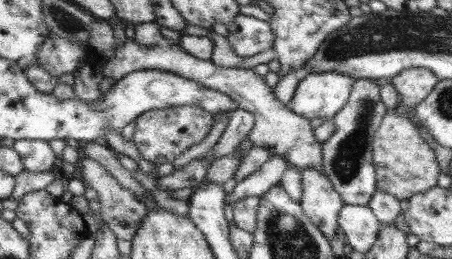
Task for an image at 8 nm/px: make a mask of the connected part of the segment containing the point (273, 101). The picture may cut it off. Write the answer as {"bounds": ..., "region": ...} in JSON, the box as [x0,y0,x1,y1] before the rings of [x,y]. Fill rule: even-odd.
{"bounds":[104,39,324,174],"region":[[[132,39],[132,42],[128,42],[128,44],[124,44],[124,46],[117,46],[116,57],[109,62],[105,62],[104,65],[105,75],[117,81],[124,79],[128,74],[153,69],[170,72],[188,78],[188,80],[194,80],[211,90],[218,90],[234,99],[238,103],[238,108],[251,112],[254,115],[255,122],[252,132],[248,132],[248,136],[246,136],[246,138],[252,141],[252,144],[266,147],[274,155],[284,156],[291,167],[296,168],[298,171],[312,170],[314,168],[314,170],[318,170],[318,172],[324,174],[324,169],[322,169],[322,143],[316,139],[314,130],[310,127],[310,121],[306,120],[300,114],[294,114],[288,105],[280,102],[274,96],[274,93],[271,92],[264,78],[256,75],[252,69],[220,68],[220,66],[212,63],[211,60],[207,61],[194,57],[178,45],[142,46],[135,39]]]}

